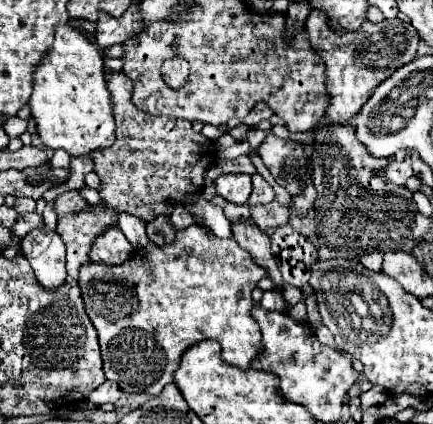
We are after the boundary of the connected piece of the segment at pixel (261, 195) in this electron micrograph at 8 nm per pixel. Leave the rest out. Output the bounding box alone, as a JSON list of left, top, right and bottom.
[247,174,275,206]

